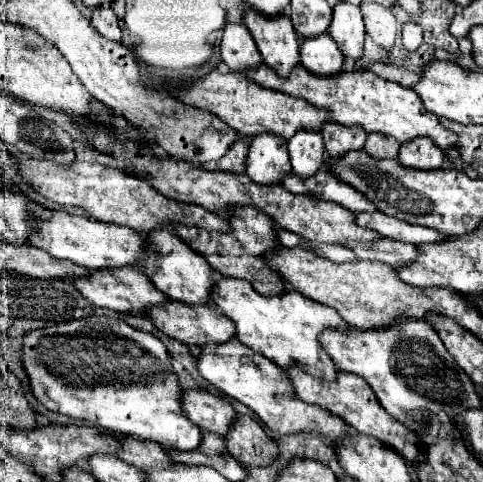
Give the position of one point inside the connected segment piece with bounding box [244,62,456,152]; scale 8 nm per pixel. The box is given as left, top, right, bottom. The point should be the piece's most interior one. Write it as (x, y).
(361, 97)

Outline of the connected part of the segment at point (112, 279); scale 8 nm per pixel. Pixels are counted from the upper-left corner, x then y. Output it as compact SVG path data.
M122 266L122 268L102 268L92 272L90 276L80 276L72 280L74 288L94 306L110 308L116 312L140 312L144 314L148 306L156 306L166 302L168 298L156 290L156 286L134 266Z

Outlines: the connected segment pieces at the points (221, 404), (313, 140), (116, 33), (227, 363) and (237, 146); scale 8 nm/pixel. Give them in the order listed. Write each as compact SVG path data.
M184 390L180 396L182 410L186 418L196 424L200 430L210 430L218 436L224 436L230 428L230 422L236 416L236 410L222 398L206 390Z
M298 130L288 140L288 150L294 174L302 174L306 178L306 174L314 174L322 166L324 142L322 134L316 130Z
M98 6L92 12L92 26L108 40L122 40L122 28L116 12L110 6Z
M236 338L222 342L222 344L210 342L206 346L200 346L200 352L196 356L196 366L198 366L198 372L202 378L206 378L220 392L246 404L276 434L296 434L296 432L316 430L316 432L320 432L320 436L324 436L326 440L332 442L352 430L350 426L346 426L338 416L330 414L328 410L298 400L290 386L290 380L284 376L282 368L276 366L272 360L264 358L262 354L250 350Z
M240 136L230 148L228 152L210 162L210 164L204 164L204 168L212 168L212 170L224 170L224 172L232 172L232 174L242 174L246 172L246 156L248 156L248 148L250 148L250 142L252 142L252 136Z

